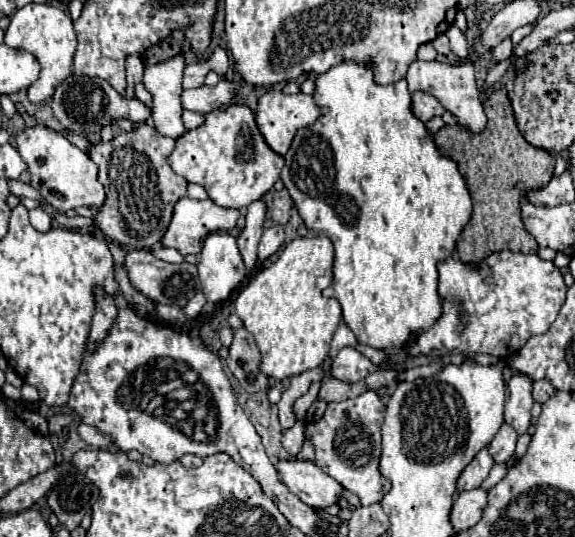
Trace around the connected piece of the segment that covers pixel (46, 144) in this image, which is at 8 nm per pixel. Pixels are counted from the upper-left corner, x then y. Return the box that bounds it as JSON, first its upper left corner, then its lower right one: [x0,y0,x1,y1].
[16,125,104,213]

